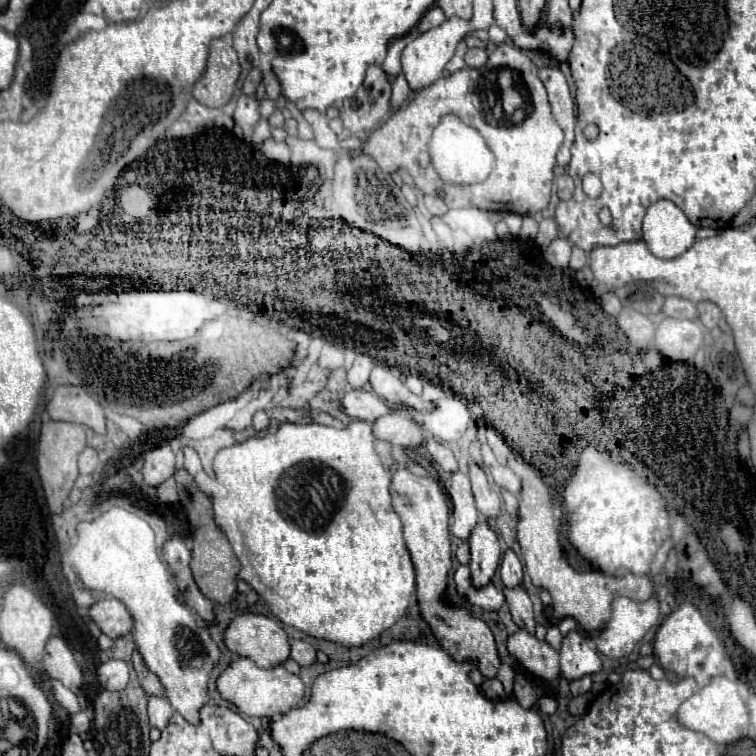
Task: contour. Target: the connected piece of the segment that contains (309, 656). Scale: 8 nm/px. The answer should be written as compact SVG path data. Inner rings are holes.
M292 640L290 658L296 660L300 666L310 666L316 660L316 650L312 644L308 644L304 640Z

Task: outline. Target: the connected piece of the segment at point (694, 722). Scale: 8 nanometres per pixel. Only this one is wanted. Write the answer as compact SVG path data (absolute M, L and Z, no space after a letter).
M724 676L712 678L700 692L690 696L678 708L678 722L682 726L696 730L696 732L702 732L704 736L708 736L710 740L714 740L718 744L730 744L730 742L744 738L746 728L748 728L748 720L750 720L748 708L746 708L746 702L744 702L738 686Z

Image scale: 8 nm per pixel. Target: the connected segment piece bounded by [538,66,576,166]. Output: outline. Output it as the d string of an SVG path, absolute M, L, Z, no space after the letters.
M542 66L538 70L538 76L548 90L548 100L552 106L554 120L558 122L558 126L564 130L564 136L566 136L556 160L560 166L568 166L570 148L574 144L574 128L576 128L576 114L574 114L574 100L570 94L570 86L560 68Z

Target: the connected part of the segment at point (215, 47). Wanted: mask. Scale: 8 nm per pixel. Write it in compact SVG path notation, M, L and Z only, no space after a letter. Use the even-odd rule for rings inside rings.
M222 38L212 40L206 72L192 88L192 96L204 106L224 106L234 94L236 80L240 76L240 64L234 48Z

